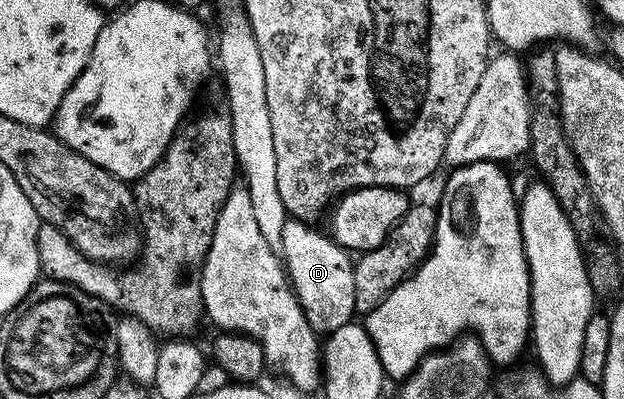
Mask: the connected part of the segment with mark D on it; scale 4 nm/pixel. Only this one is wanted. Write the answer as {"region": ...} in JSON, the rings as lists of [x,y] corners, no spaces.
{"region":[[[288,220],[281,228],[281,262],[285,267],[291,289],[299,299],[311,327],[320,336],[329,335],[356,317],[353,300],[353,258],[348,251],[305,222]]]}

